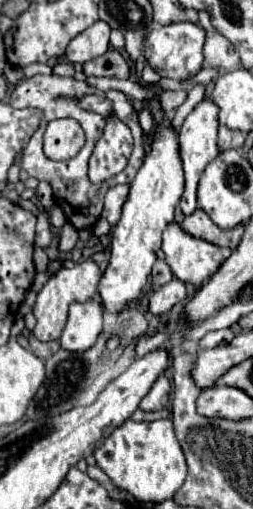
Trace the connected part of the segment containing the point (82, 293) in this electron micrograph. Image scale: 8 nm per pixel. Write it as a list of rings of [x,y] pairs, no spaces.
[[[87,259],[83,263],[77,263],[75,267],[71,269],[61,269],[57,275],[53,275],[45,287],[39,291],[37,295],[37,303],[33,307],[33,315],[37,319],[37,325],[33,329],[33,335],[41,341],[53,341],[53,339],[59,339],[61,337],[61,331],[67,323],[67,311],[69,311],[69,305],[73,301],[87,301],[91,297],[97,295],[97,285],[99,285],[99,279],[101,279],[101,269],[95,261]]]

